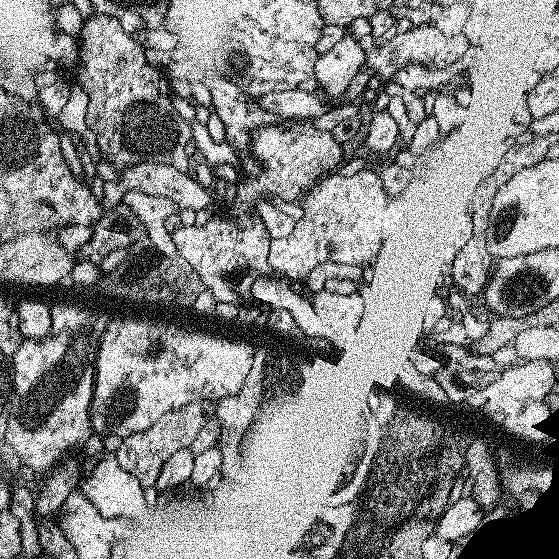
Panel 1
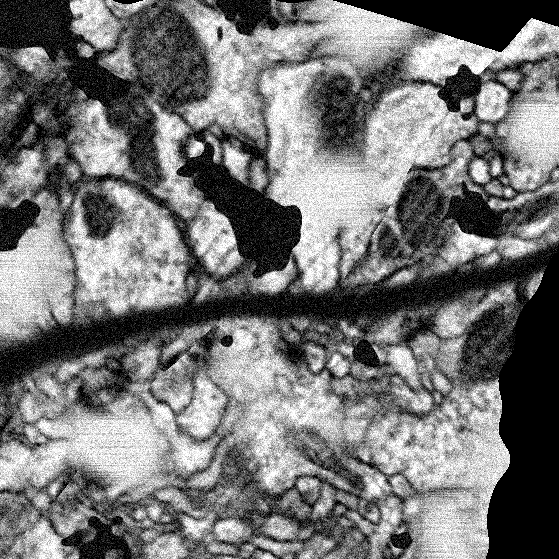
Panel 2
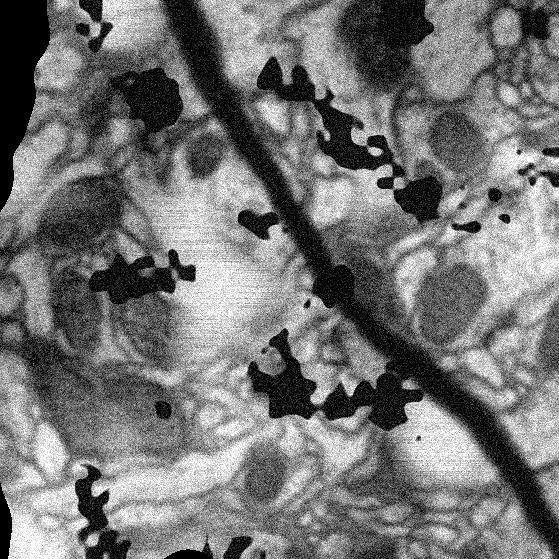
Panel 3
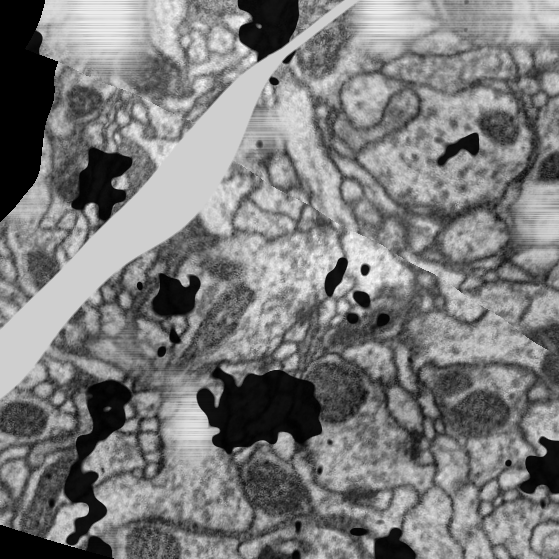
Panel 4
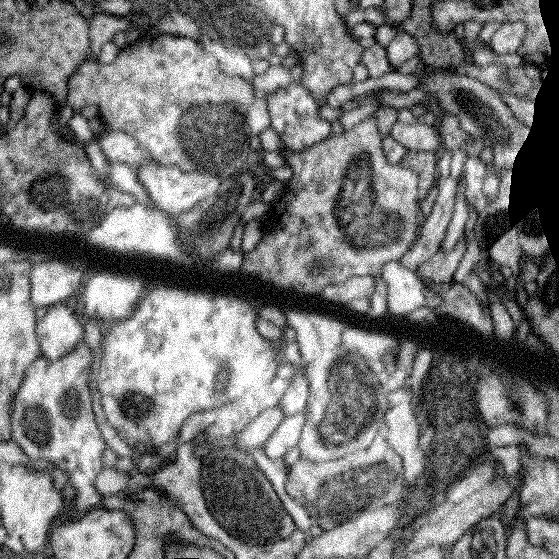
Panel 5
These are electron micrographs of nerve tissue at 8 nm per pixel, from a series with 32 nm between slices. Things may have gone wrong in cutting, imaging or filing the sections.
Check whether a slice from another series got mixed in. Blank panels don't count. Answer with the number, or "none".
none

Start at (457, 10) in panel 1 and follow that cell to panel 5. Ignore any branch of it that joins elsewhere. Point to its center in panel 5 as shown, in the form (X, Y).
(507, 40)

